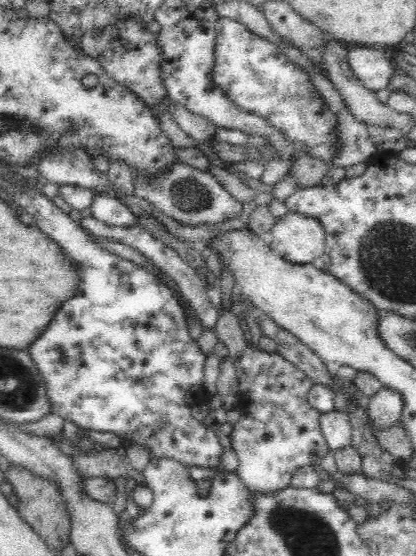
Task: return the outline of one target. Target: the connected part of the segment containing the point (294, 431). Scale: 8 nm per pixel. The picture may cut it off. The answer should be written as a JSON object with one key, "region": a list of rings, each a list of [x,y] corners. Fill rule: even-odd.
{"region":[[[247,343],[239,359],[233,359],[239,380],[240,409],[242,416],[232,426],[230,433],[232,450],[238,455],[239,465],[236,474],[245,487],[256,493],[276,492],[290,486],[293,473],[303,465],[319,464],[321,457],[329,451],[322,429],[320,411],[308,402],[308,393],[314,381],[301,369],[291,364],[277,352],[267,352]]]}

